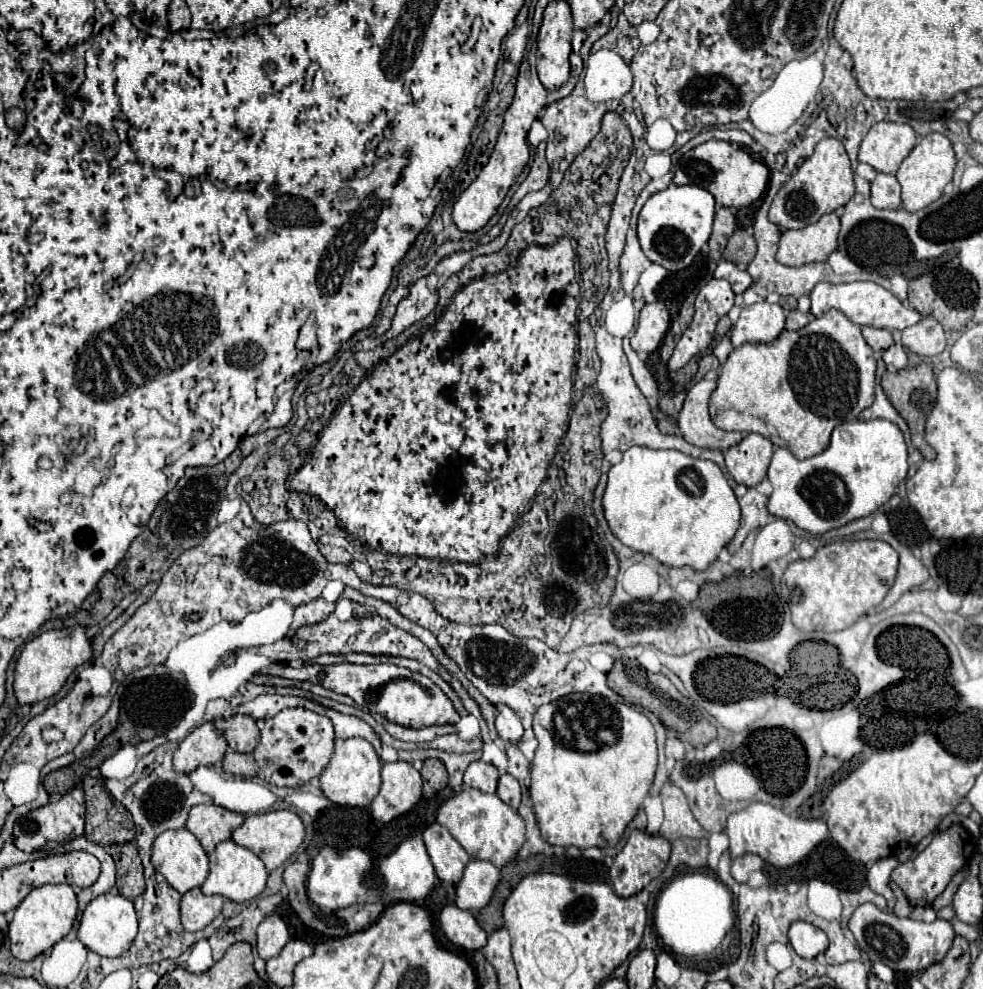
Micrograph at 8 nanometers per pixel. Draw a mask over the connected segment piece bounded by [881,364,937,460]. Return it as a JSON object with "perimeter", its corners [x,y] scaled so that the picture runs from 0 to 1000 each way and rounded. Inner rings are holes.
{"perimeter":[[[935,368],[931,372],[921,372],[921,374],[913,374],[913,376],[900,376],[898,384],[896,384],[896,390],[898,390],[902,402],[906,404],[906,408],[913,413],[913,417],[925,429],[929,451],[939,459],[941,465],[951,465],[951,455],[943,449],[943,445],[939,441],[941,423],[945,421],[945,417],[947,417],[947,413],[951,411],[951,404],[953,404],[953,386],[951,386],[951,378],[949,378],[947,370]]]}

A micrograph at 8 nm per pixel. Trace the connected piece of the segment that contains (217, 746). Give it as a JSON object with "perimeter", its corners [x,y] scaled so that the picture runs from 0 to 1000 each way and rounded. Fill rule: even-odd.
{"perimeter":[[[211,730],[198,736],[186,750],[182,750],[176,762],[176,775],[180,781],[194,781],[200,775],[215,775],[227,768],[231,758],[229,744],[219,736],[217,730]]]}

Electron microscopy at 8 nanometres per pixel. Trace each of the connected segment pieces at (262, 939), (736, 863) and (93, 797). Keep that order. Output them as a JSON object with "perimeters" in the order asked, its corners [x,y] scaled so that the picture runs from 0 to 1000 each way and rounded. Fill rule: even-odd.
{"perimeters":[[[[274,924],[261,938],[261,965],[268,971],[282,967],[294,952],[294,940],[282,924]]],[[[758,863],[758,866],[752,866],[746,870],[746,876],[744,876],[744,886],[750,890],[750,892],[760,892],[762,884],[766,880],[774,880],[776,876],[776,870],[768,863]]],[[[91,779],[84,787],[84,801],[89,811],[86,823],[86,847],[101,853],[125,853],[137,847],[137,835],[133,823],[119,809],[113,809],[111,799],[107,797],[107,787],[103,781]]]]}

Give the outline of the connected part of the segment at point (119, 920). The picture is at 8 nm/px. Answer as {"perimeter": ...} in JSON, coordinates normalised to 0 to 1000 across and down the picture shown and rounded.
{"perimeter":[[[109,902],[103,904],[99,908],[95,908],[89,918],[84,920],[82,932],[80,932],[80,940],[78,940],[78,948],[97,965],[101,967],[123,967],[127,961],[131,961],[133,952],[137,950],[139,944],[139,926],[137,926],[137,918],[135,912],[125,908],[119,902]]]}

